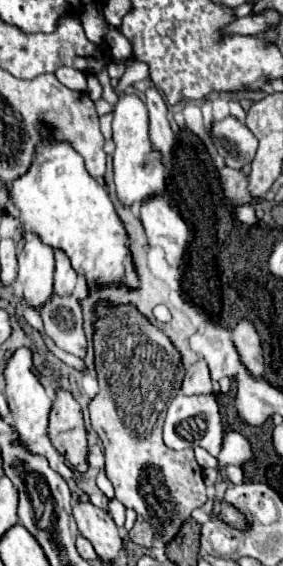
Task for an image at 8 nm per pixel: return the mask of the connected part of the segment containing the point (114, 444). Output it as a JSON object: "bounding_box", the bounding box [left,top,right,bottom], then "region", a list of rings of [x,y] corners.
{"bounding_box":[89,301,207,547],"region":[[[99,301],[95,305],[97,321],[93,323],[93,349],[95,349],[95,371],[99,379],[99,393],[89,403],[91,425],[103,441],[105,453],[105,475],[115,487],[115,497],[129,509],[137,511],[135,527],[129,537],[137,545],[145,547],[165,547],[181,529],[183,521],[191,517],[195,507],[207,501],[203,469],[195,461],[193,449],[175,451],[169,449],[163,439],[163,421],[169,403],[177,397],[181,389],[181,379],[185,377],[185,367],[181,363],[181,353],[173,347],[169,337],[155,327],[135,305],[109,305]]]}

